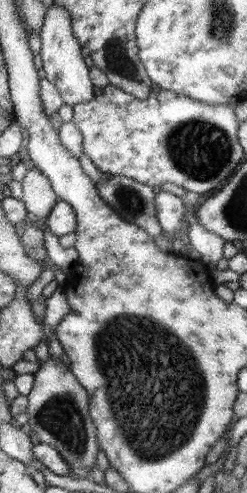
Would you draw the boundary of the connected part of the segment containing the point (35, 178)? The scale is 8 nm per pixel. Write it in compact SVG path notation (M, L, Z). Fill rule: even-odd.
M28 168L20 184L22 189L21 201L23 202L25 209L27 210L27 212L30 212L30 214L34 214L38 222L42 222L42 224L46 226L44 220L46 220L46 216L50 214L50 208L52 208L52 205L54 204L54 202L56 202L57 199L57 196L54 194L54 191L50 186L50 182L46 180L46 177L40 172L40 170L36 168Z

